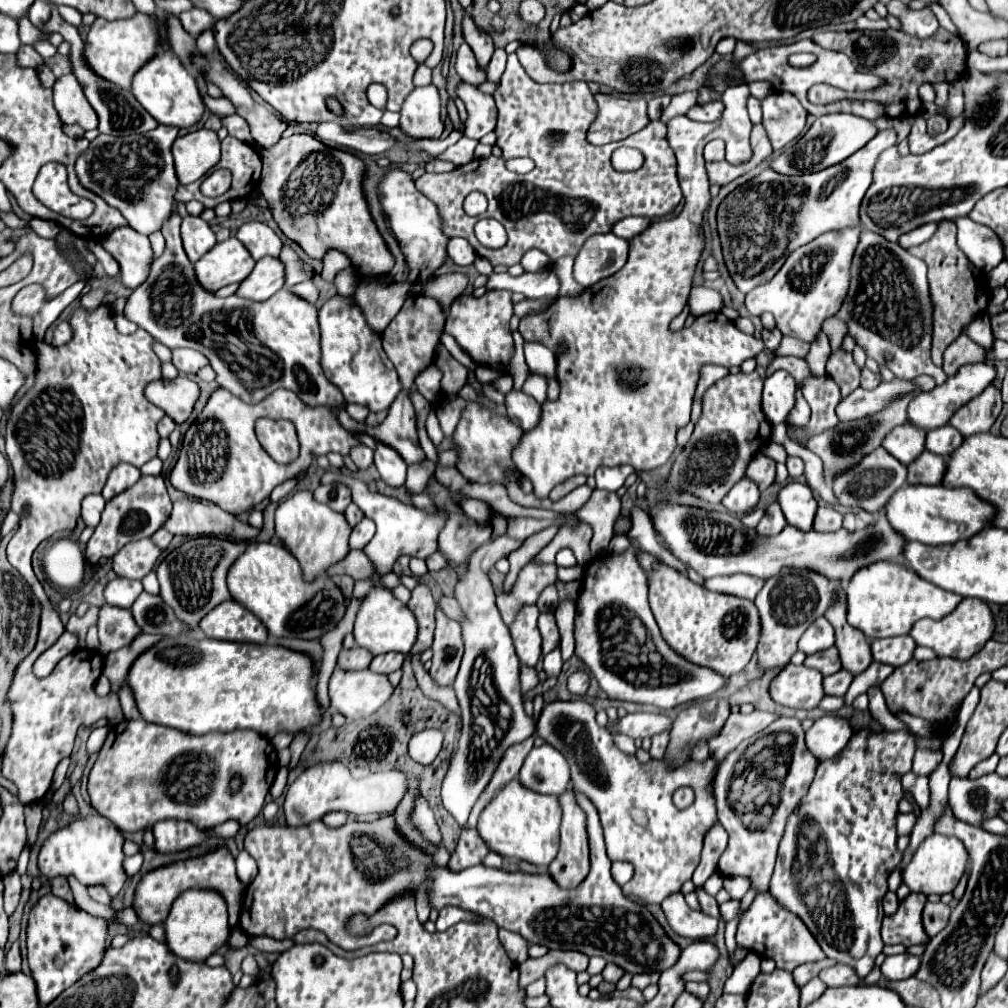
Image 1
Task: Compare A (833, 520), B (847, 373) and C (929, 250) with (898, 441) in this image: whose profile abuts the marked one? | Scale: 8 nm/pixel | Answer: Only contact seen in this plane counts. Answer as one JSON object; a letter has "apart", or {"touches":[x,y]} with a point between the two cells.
{"A":"apart","B":"apart","C":"apart"}

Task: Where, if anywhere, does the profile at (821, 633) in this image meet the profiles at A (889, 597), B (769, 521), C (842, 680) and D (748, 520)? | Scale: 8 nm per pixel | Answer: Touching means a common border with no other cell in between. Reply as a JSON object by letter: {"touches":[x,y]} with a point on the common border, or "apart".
{"A":"apart","B":"apart","C":"apart","D":"apart"}

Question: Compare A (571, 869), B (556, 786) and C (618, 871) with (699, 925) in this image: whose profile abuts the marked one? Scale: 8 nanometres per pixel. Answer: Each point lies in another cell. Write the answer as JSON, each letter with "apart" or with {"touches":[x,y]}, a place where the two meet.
{"A":"apart","B":"apart","C":"apart"}

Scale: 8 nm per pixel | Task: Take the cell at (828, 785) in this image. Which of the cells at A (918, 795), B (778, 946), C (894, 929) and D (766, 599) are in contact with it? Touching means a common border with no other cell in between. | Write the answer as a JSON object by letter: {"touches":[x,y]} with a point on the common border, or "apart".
{"A":{"touches":[901,781]},"B":{"touches":[800,920]},"C":{"touches":[880,931]},"D":"apart"}

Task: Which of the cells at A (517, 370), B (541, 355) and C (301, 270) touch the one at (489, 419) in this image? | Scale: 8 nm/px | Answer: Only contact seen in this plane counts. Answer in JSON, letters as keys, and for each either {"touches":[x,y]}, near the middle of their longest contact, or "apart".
{"A":"apart","B":"apart","C":"apart"}

